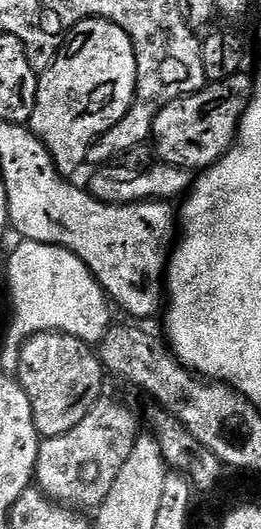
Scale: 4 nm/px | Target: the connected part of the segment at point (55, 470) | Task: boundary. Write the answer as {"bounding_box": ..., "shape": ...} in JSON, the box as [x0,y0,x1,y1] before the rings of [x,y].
{"bounding_box":[36,394,139,510],"shape":[[[109,394],[102,395],[100,400],[91,406],[87,418],[75,426],[75,430],[67,430],[67,434],[59,434],[42,439],[39,458],[37,459],[36,487],[40,488],[50,500],[78,510],[96,510],[107,498],[119,470],[123,470],[123,462],[127,462],[127,454],[131,454],[131,446],[135,446],[139,429],[137,416],[121,400],[112,400]]]}

